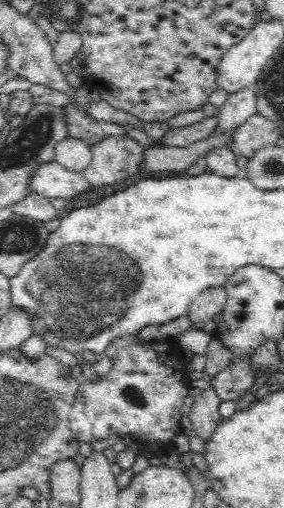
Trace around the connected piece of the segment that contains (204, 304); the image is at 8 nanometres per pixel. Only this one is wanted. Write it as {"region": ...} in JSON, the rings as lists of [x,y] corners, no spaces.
{"region":[[[224,286],[204,290],[186,309],[185,315],[192,322],[193,329],[202,329],[216,313],[222,311],[226,300]]]}

